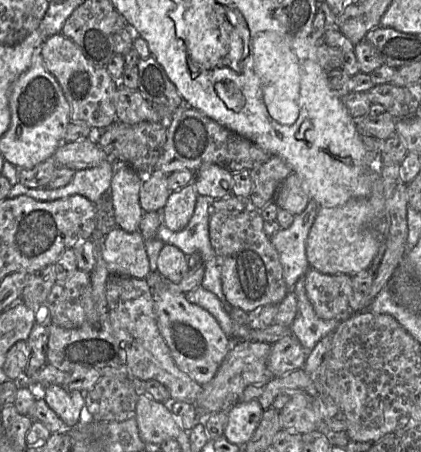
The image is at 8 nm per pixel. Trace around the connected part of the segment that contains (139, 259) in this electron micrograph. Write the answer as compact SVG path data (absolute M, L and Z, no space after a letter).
M111 230L101 242L101 254L111 275L146 279L150 273L145 240L140 231Z

